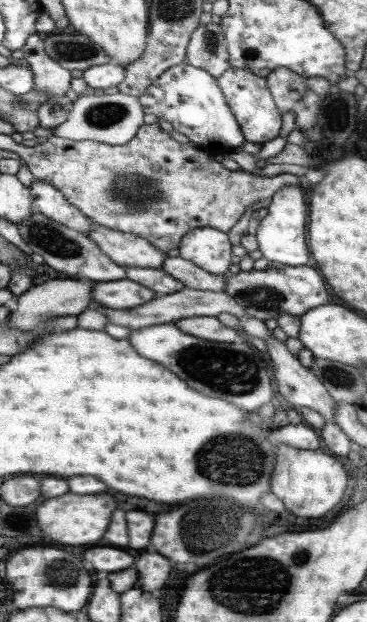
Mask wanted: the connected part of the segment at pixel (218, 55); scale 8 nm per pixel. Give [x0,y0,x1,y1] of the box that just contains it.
[187,23,229,79]

